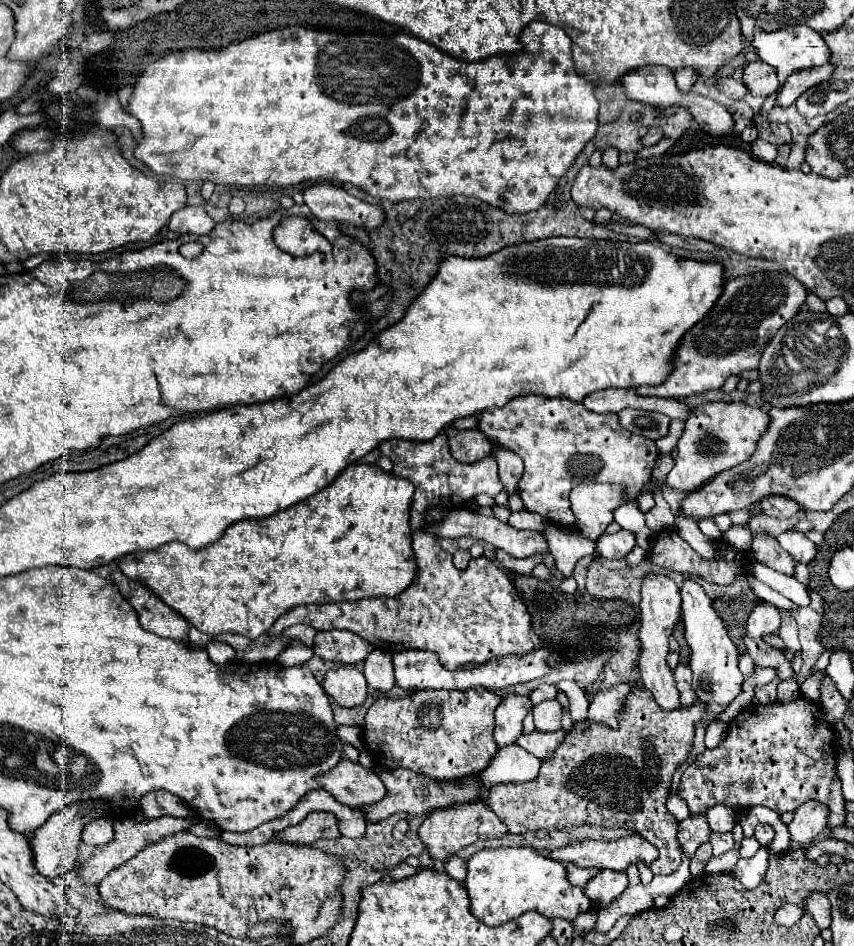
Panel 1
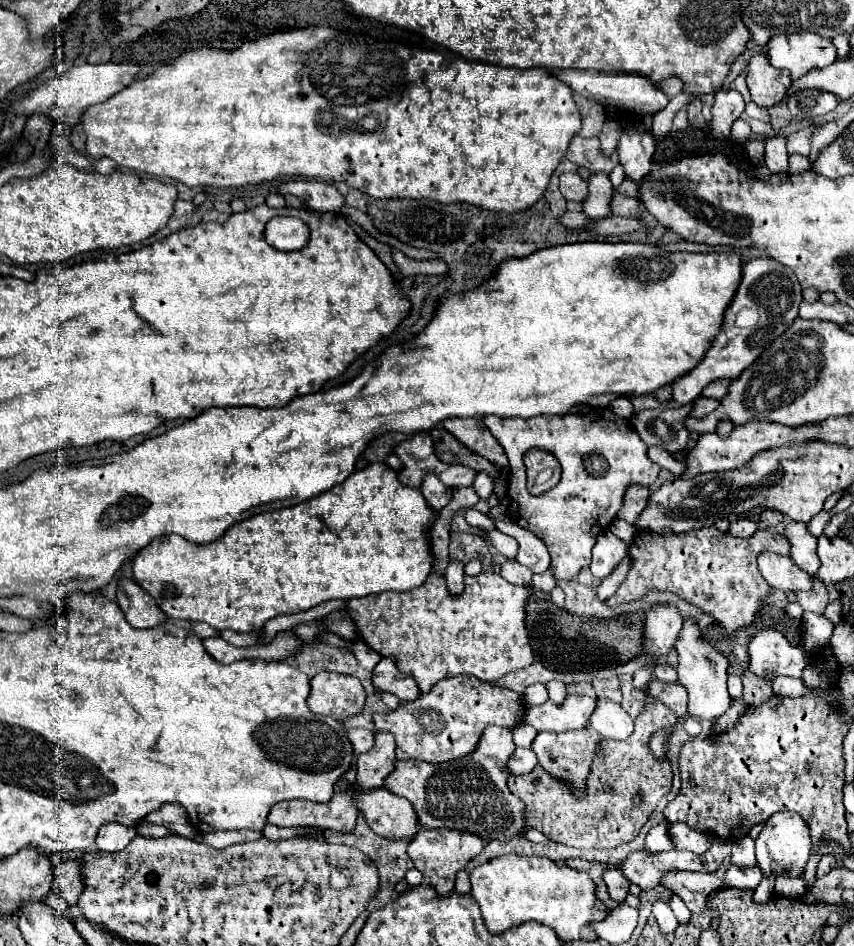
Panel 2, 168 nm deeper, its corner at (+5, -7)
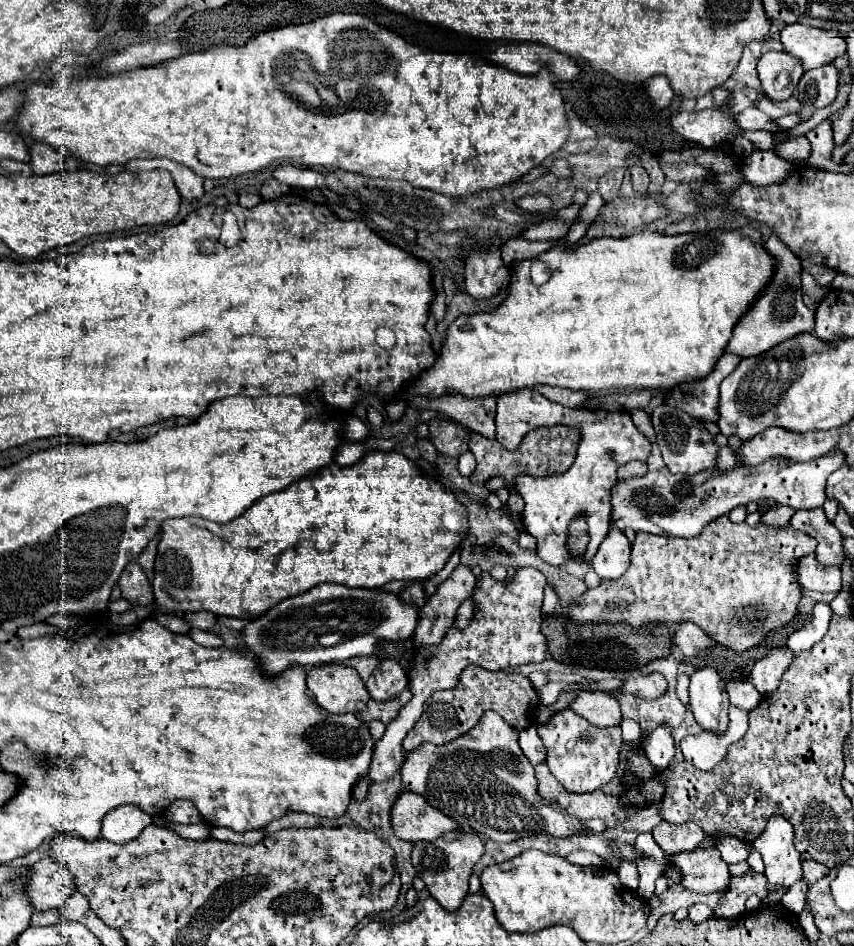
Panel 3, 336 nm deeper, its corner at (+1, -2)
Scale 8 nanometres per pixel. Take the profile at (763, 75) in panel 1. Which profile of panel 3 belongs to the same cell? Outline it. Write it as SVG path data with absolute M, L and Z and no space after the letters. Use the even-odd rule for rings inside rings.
M784 51L764 53L758 61L758 75L760 75L760 81L762 81L762 89L772 101L786 101L792 95L792 91L796 89L802 73L804 73L804 69L800 65L800 59L784 53ZM778 71L788 71L790 73L790 77L792 77L790 87L786 87L786 89L776 87L774 79L776 79Z

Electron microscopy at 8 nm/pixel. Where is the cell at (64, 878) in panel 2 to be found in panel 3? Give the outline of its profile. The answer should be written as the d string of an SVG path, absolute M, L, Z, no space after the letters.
M44 857L34 865L34 873L24 885L24 891L34 911L48 911L60 907L72 895L74 879L52 857Z

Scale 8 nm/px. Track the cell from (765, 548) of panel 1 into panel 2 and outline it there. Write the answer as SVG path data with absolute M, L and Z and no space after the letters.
M762 552L758 556L758 570L764 580L776 590L792 590L792 592L806 592L812 588L810 576L802 572L788 556Z

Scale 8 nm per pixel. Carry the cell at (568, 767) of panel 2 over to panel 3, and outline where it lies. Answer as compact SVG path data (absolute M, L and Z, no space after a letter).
M562 709L556 711L548 719L548 723L538 727L538 735L548 751L546 763L552 775L568 791L590 793L614 779L620 763L620 749L622 749L620 727L596 727L588 723L588 719L584 719L582 715L576 715L576 711Z

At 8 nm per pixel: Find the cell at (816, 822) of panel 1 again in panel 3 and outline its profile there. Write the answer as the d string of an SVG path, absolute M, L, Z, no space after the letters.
M772 815L764 833L752 843L764 863L766 879L774 887L790 887L802 879L802 857L794 849L794 829L782 815Z

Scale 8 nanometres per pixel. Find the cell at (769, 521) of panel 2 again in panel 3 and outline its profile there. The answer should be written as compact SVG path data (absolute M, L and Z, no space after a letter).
M776 505L776 507L768 509L768 511L762 515L762 523L772 525L772 527L786 527L792 515L794 515L794 509L792 509L792 507Z

